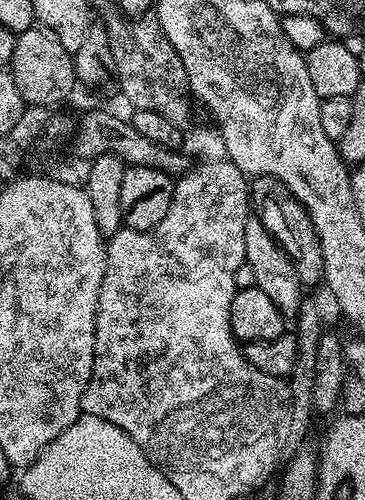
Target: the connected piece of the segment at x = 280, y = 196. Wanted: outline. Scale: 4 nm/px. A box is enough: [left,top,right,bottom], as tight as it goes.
[250,177,324,286]

